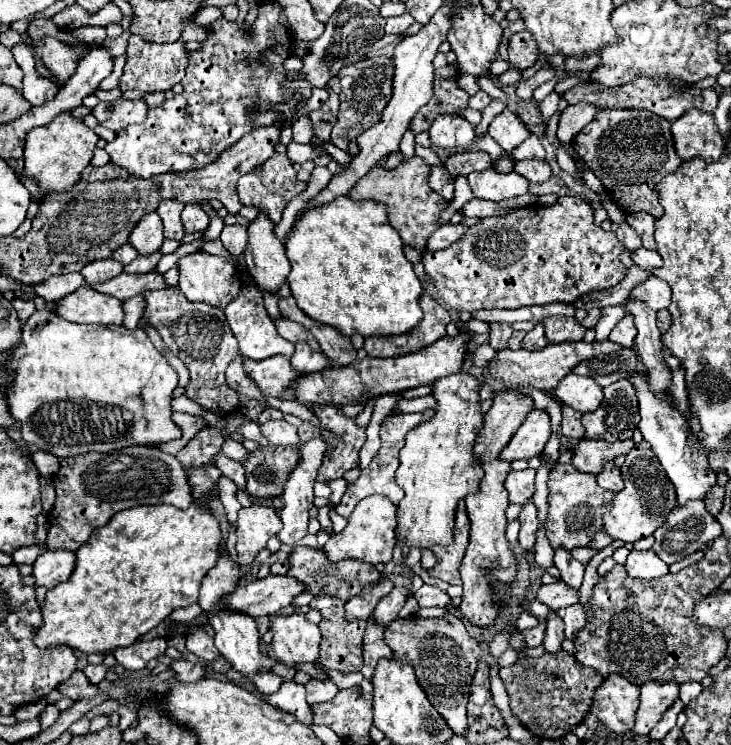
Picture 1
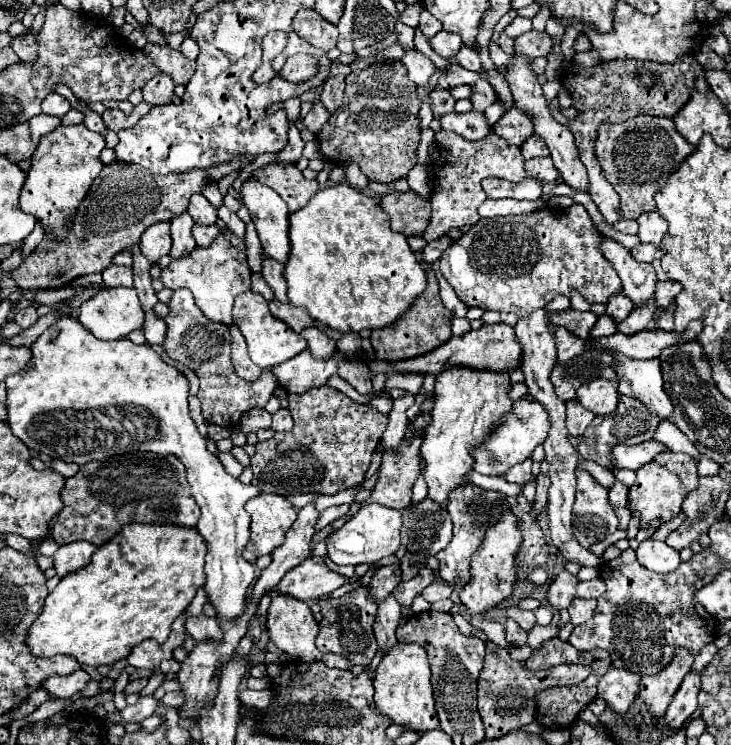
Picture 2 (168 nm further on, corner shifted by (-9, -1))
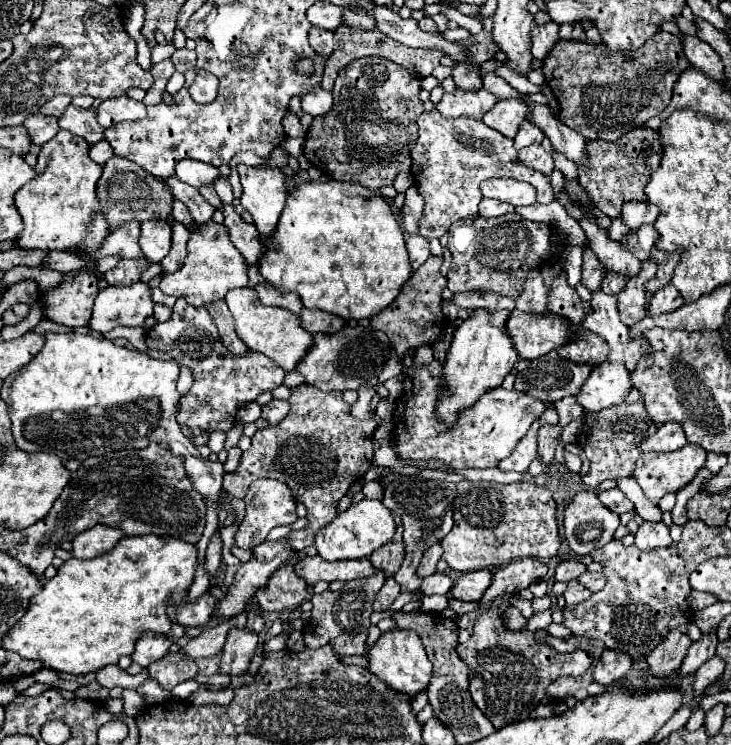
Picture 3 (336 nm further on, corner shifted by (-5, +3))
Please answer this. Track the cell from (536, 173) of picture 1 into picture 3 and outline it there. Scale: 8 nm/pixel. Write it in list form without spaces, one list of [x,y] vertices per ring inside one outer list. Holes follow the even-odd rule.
[[[530,145],[526,149],[520,151],[520,161],[524,165],[528,165],[530,169],[540,171],[542,175],[550,175],[554,171],[554,161],[550,157],[550,153],[546,153],[542,149],[542,145]]]

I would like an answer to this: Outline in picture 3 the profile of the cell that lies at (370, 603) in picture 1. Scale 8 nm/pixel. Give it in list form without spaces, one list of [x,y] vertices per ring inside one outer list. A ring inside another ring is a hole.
[[[386,543],[370,555],[370,561],[386,577],[392,577],[404,561],[404,543]]]

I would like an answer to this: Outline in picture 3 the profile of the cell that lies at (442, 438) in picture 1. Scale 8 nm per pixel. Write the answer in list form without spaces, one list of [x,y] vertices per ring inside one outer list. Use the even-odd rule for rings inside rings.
[[[476,309],[472,317],[468,317],[464,323],[456,327],[452,345],[444,361],[442,387],[438,389],[438,403],[436,403],[436,417],[448,429],[458,423],[460,409],[472,407],[478,401],[478,397],[482,397],[482,393],[500,387],[504,377],[514,369],[518,355],[504,329],[508,315],[510,315],[508,311],[494,311],[490,315],[484,309]]]

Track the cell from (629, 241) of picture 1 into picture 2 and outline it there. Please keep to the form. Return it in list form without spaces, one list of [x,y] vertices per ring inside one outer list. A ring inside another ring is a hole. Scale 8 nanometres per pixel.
[[[620,219],[612,227],[616,231],[620,231],[620,233],[628,233],[628,235],[636,235],[638,233],[638,223],[636,221],[630,221],[630,219]]]

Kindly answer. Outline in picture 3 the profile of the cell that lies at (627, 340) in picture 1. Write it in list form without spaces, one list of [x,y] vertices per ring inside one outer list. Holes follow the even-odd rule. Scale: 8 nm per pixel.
[[[650,259],[644,261],[642,271],[636,277],[628,279],[626,289],[618,295],[618,311],[620,311],[620,319],[624,325],[632,327],[646,317],[648,301],[646,301],[644,285],[646,281],[654,279],[654,273],[656,273],[656,265]]]

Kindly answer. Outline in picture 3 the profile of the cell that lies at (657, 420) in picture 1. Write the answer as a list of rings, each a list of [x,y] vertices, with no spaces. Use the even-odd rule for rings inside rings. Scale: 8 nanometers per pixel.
[[[602,291],[592,293],[590,305],[592,305],[592,313],[582,321],[582,325],[588,327],[590,331],[598,333],[598,335],[608,343],[610,355],[606,357],[606,361],[612,363],[614,359],[618,359],[618,361],[622,361],[622,363],[628,367],[628,371],[632,373],[632,371],[636,369],[636,365],[638,365],[638,357],[646,357],[646,353],[650,353],[650,345],[646,345],[646,339],[644,339],[644,337],[640,337],[638,341],[636,341],[636,339],[630,339],[628,327],[626,327],[626,325],[620,321],[620,317],[618,317],[618,301],[616,301],[616,295],[606,295],[606,293],[602,293]]]

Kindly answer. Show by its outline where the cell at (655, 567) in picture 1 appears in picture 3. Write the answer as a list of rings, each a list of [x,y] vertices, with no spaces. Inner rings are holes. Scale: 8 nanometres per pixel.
[[[644,521],[638,529],[636,537],[636,547],[638,549],[658,549],[658,547],[666,547],[672,543],[668,527],[664,523],[648,523]]]

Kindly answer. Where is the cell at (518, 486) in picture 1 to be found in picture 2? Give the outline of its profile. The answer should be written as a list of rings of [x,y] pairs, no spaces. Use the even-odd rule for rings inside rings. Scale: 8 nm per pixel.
[[[526,459],[526,461],[522,461],[522,463],[514,465],[514,467],[510,467],[504,477],[506,477],[506,481],[518,483],[518,485],[530,483],[530,481],[534,481],[534,477],[530,475],[530,467],[532,467],[532,459]]]

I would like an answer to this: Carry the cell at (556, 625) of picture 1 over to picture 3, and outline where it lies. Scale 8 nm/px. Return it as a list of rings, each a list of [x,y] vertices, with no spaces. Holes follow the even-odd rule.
[[[568,559],[568,561],[562,561],[556,571],[554,571],[554,581],[562,581],[562,583],[568,583],[572,579],[578,579],[582,573],[586,571],[586,567],[578,561],[578,559]]]

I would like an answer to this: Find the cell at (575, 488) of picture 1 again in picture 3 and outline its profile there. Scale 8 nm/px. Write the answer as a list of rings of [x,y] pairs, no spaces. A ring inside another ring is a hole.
[[[594,491],[576,493],[564,511],[568,545],[580,557],[606,545],[618,525],[620,517],[616,513],[610,513],[610,509],[598,501],[598,495]]]

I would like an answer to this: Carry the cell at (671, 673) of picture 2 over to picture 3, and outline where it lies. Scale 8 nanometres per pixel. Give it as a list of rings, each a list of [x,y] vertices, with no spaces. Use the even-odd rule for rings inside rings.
[[[678,629],[668,631],[666,639],[648,655],[648,659],[646,659],[648,671],[654,677],[668,679],[674,671],[680,669],[690,645],[692,645],[692,641],[688,639],[688,635],[680,633]]]

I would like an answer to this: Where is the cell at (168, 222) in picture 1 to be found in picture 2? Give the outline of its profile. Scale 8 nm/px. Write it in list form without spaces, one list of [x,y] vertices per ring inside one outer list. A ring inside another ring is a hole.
[[[182,213],[182,217],[174,217],[174,221],[170,221],[170,231],[172,231],[172,259],[184,257],[188,255],[194,247],[196,241],[192,237],[192,217],[188,213]]]

